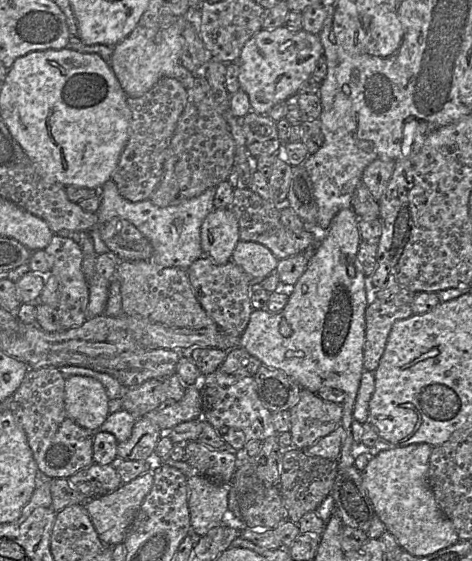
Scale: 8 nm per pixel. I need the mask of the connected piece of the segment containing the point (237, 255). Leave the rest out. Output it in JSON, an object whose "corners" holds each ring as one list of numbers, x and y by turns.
{"corners":[[238,241,231,260,252,280,262,280,275,272,278,259,264,245,253,241]]}

